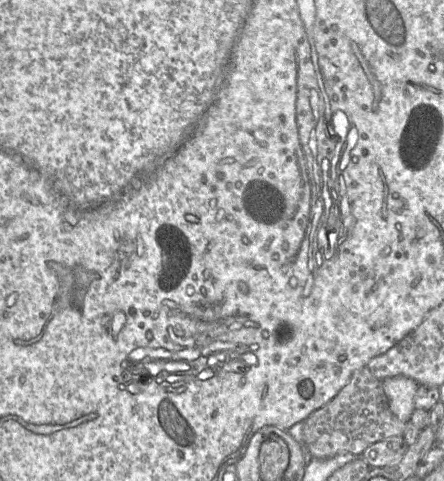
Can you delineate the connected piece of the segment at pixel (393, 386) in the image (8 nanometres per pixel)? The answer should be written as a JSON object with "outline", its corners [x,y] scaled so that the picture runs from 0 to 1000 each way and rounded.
{"outline":[[[892,782],[860,794],[878,852],[905,877],[921,879],[935,848],[932,827],[946,800],[912,782]]]}

